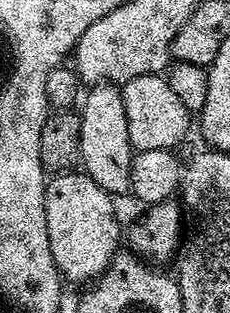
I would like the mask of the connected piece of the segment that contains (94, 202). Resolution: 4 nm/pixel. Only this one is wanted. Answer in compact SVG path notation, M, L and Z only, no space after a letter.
M81 170L59 172L47 179L44 210L48 218L48 246L52 246L52 258L67 281L97 280L98 275L109 266L110 260L119 251L118 216L114 213L114 200L115 197L111 193L96 186L96 182L92 182L92 178Z

